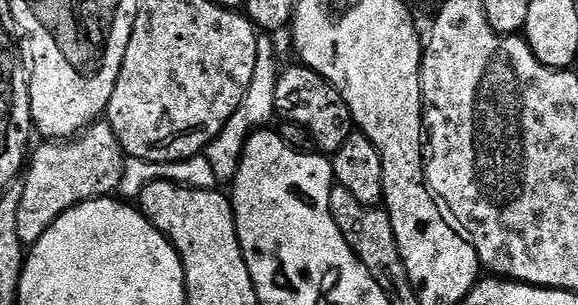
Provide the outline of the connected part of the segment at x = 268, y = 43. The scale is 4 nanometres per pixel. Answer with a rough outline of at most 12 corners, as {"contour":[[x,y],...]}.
{"contour":[[257,36],[244,104],[204,148],[217,182],[231,182],[244,144],[273,116],[276,45]]}

